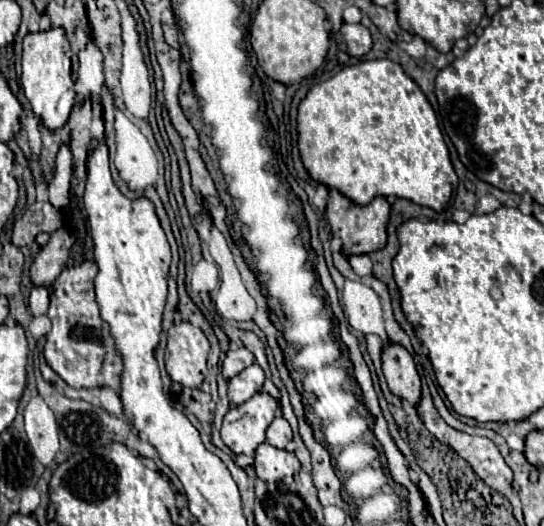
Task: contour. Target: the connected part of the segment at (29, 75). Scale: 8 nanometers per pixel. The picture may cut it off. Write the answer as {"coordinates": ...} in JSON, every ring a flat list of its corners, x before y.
{"coordinates":[[48,29,24,37,20,83,26,99,30,101,30,109,50,131,58,131,66,125,76,97,74,81,72,81,72,63,66,51,68,51,68,41,64,29]]}

